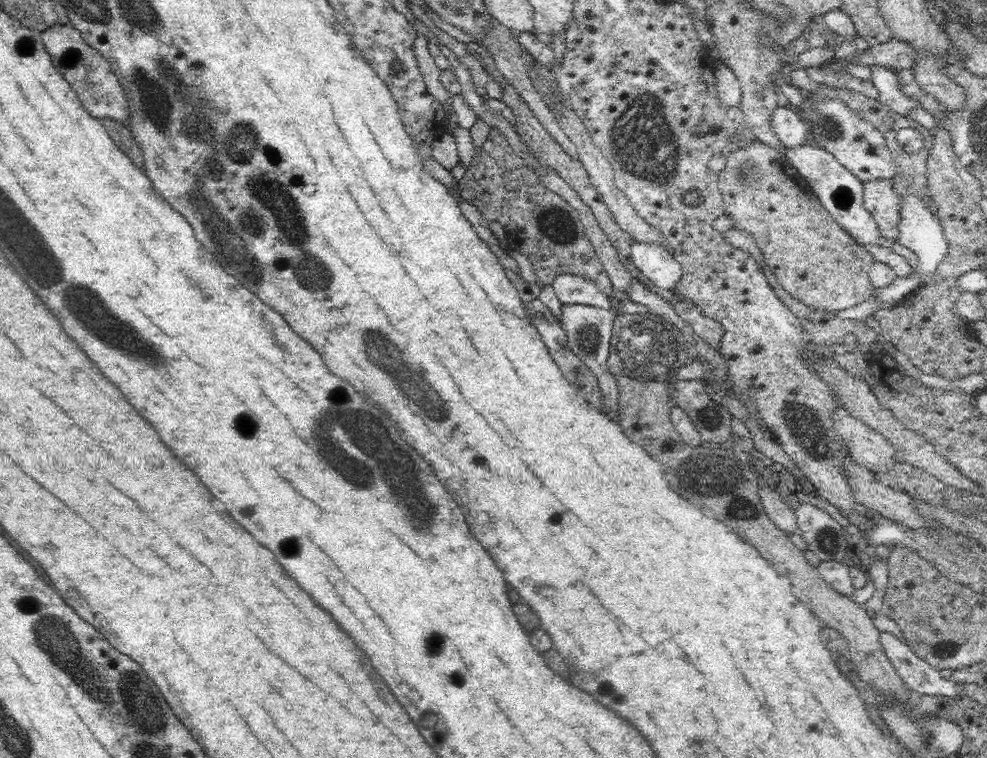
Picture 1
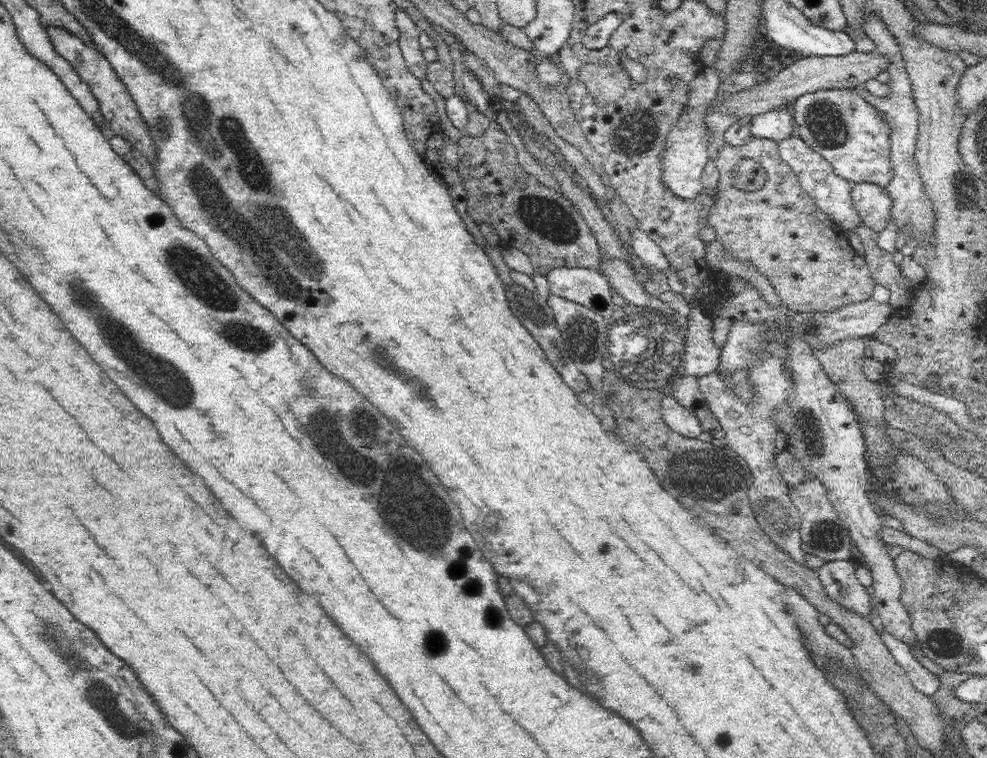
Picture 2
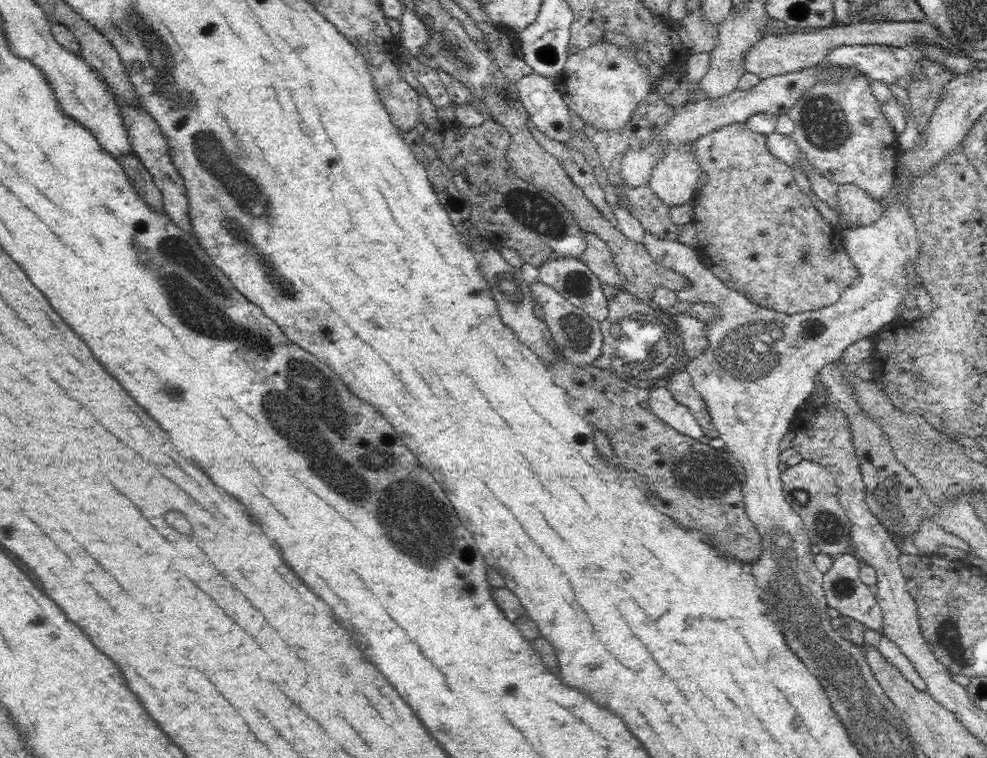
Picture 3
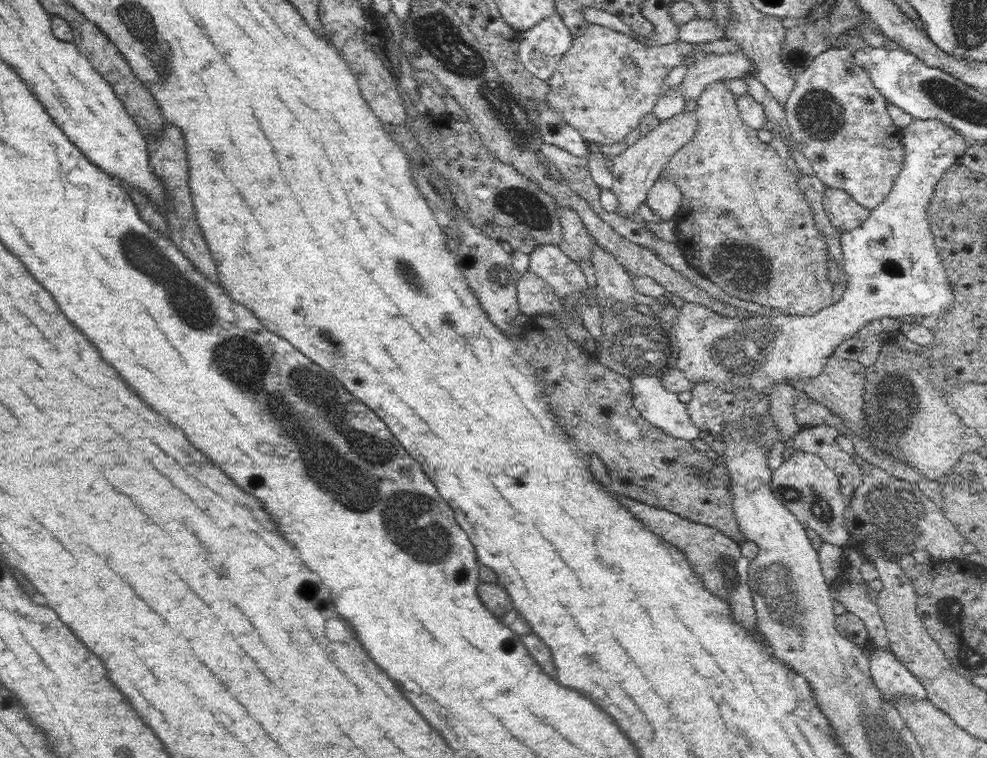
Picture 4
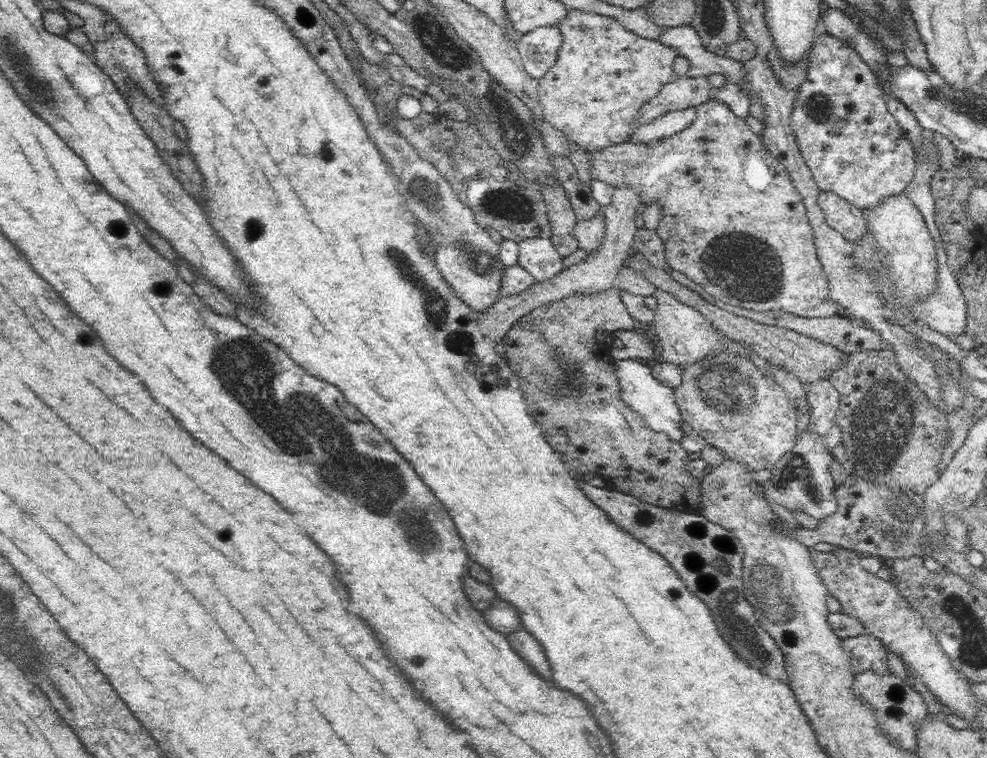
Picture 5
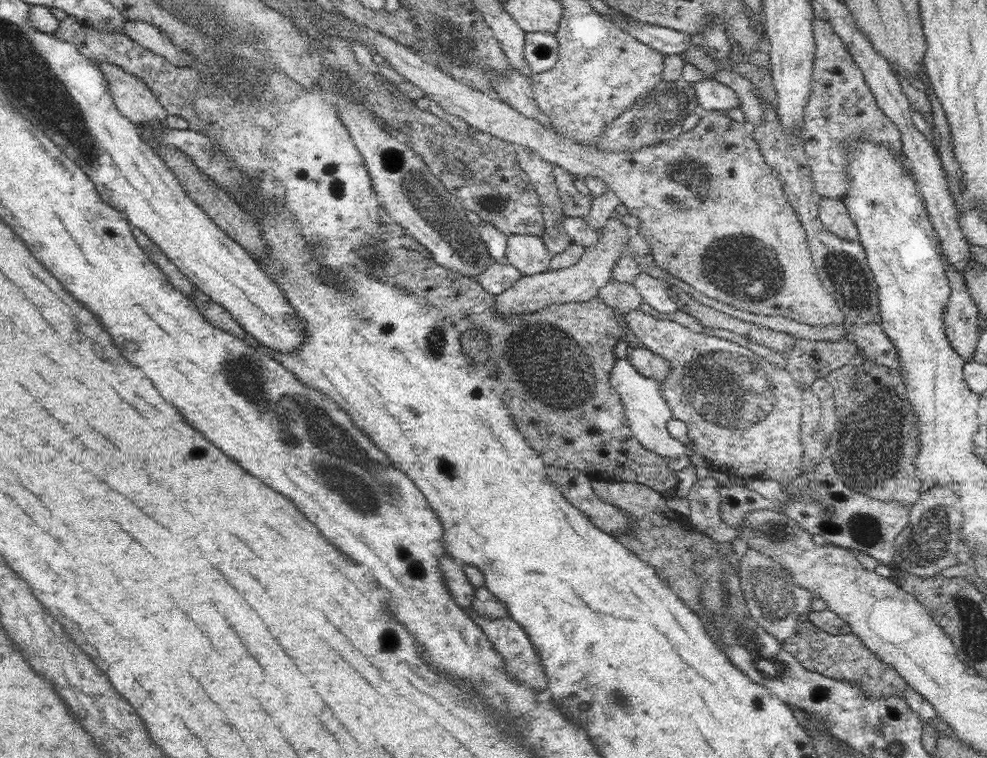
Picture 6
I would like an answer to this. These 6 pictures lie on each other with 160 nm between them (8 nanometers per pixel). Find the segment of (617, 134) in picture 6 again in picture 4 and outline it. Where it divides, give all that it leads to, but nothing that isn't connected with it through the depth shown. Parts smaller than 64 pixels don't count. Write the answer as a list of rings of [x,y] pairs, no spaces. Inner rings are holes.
[[[740,50],[735,53],[696,55],[693,64],[687,66],[686,76],[677,93],[686,101],[697,98],[712,82],[743,78],[754,75],[753,62]]]

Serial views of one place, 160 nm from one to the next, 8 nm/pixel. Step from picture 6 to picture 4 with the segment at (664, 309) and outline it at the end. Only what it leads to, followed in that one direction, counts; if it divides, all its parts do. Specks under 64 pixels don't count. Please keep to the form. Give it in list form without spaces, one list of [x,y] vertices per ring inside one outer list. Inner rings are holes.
[[[914,119],[900,133],[904,147],[904,162],[890,194],[880,206],[871,210],[870,216],[860,226],[841,232],[843,269],[846,273],[846,289],[841,299],[820,310],[816,315],[778,314],[766,318],[749,314],[744,319],[742,317],[730,319],[700,306],[699,303],[684,301],[680,310],[670,310],[663,327],[674,331],[674,339],[680,352],[672,364],[685,373],[687,380],[694,384],[710,382],[719,388],[727,388],[726,392],[752,388],[757,394],[766,395],[769,400],[770,390],[776,384],[790,385],[794,380],[812,380],[820,376],[822,367],[836,348],[842,342],[858,335],[858,332],[872,320],[881,320],[884,317],[903,320],[911,320],[917,316],[938,318],[941,312],[949,310],[954,302],[954,291],[948,283],[948,275],[938,257],[934,235],[926,217],[926,206],[930,204],[935,184],[942,178],[947,168],[960,162],[968,142],[953,128],[934,120]]]

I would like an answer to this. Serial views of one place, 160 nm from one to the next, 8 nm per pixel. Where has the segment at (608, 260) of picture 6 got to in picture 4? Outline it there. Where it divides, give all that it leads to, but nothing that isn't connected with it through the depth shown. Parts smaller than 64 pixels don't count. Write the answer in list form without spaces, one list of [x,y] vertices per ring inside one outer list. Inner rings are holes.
[[[696,112],[679,113],[669,120],[662,121],[646,136],[640,137],[634,144],[628,145],[619,155],[611,157],[613,163],[611,191],[617,196],[619,202],[617,214],[624,218],[630,217],[642,204],[645,204],[648,190],[661,176],[666,163],[695,135],[697,128]]]

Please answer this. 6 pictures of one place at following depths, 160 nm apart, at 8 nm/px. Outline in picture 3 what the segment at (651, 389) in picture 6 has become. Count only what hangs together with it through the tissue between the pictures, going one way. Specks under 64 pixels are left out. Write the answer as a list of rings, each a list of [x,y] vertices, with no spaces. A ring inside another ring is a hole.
[[[666,387],[654,388],[650,392],[649,405],[651,412],[678,432],[690,438],[702,438],[702,427],[694,418],[692,411],[679,403]]]

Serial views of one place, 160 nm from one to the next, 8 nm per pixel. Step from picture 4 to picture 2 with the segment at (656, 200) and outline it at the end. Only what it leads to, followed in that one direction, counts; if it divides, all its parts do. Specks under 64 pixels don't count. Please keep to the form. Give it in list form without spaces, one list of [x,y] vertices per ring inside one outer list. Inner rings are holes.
[[[704,66],[690,81],[689,97],[684,114],[670,129],[666,139],[666,146],[660,159],[662,167],[662,182],[676,195],[683,199],[696,198],[702,190],[702,170],[708,160],[709,141],[706,140],[705,115],[708,106],[716,98],[722,78],[715,67]]]

